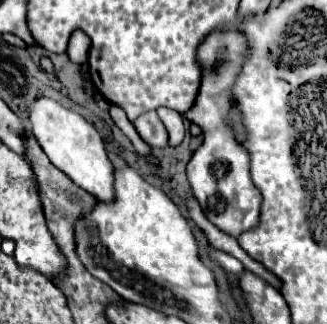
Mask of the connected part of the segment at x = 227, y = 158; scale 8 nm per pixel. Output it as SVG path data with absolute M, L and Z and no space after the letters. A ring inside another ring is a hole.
M217 28L197 46L197 60L201 66L201 86L197 100L183 116L193 120L203 130L203 144L193 152L187 164L187 178L203 214L225 234L237 238L245 230L259 224L261 192L255 188L249 172L249 154L237 142L233 126L227 122L233 108L231 86L249 58L249 42L239 28Z

